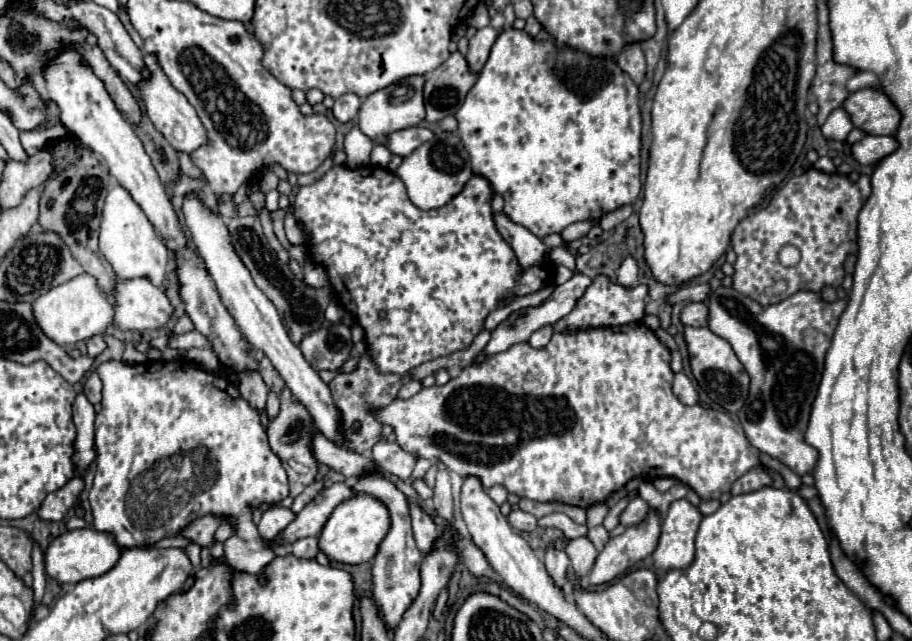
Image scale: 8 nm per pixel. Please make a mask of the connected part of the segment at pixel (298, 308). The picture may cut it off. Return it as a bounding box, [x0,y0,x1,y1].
[228,214,332,344]

